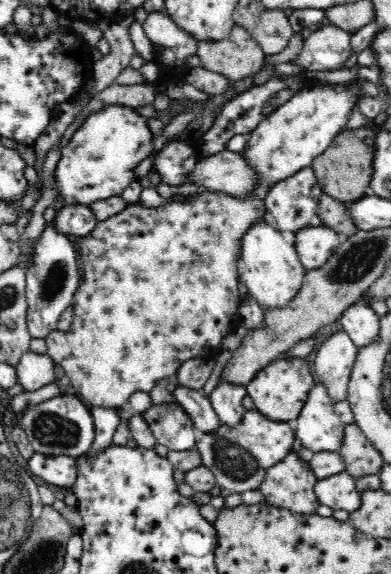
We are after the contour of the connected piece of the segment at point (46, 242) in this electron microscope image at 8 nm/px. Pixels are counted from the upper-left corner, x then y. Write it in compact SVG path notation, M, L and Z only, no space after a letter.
M57 194L57 196L54 199L54 202L45 209L43 216L44 216L44 221L45 221L45 227L44 227L44 232L42 232L41 237L39 238L39 246L35 248L35 254L34 256L32 256L32 258L34 258L34 261L32 262L32 265L30 267L27 268L26 271L26 299L27 299L27 327L29 330L29 333L32 335L32 338L44 338L45 336L48 336L48 334L50 334L50 332L52 332L54 329L57 328L57 324L59 321L60 316L62 315L62 312L64 312L64 310L68 310L68 307L71 305L71 303L73 302L73 297L75 296L75 293L77 292L80 284L79 282L79 270L77 268L76 265L76 259L75 259L75 246L73 246L73 244L70 242L69 238L67 238L66 235L64 234L59 234L56 231L56 227L54 227L54 218L56 216L56 209L55 209L55 205L54 203L56 202L56 199L59 197L60 195Z

